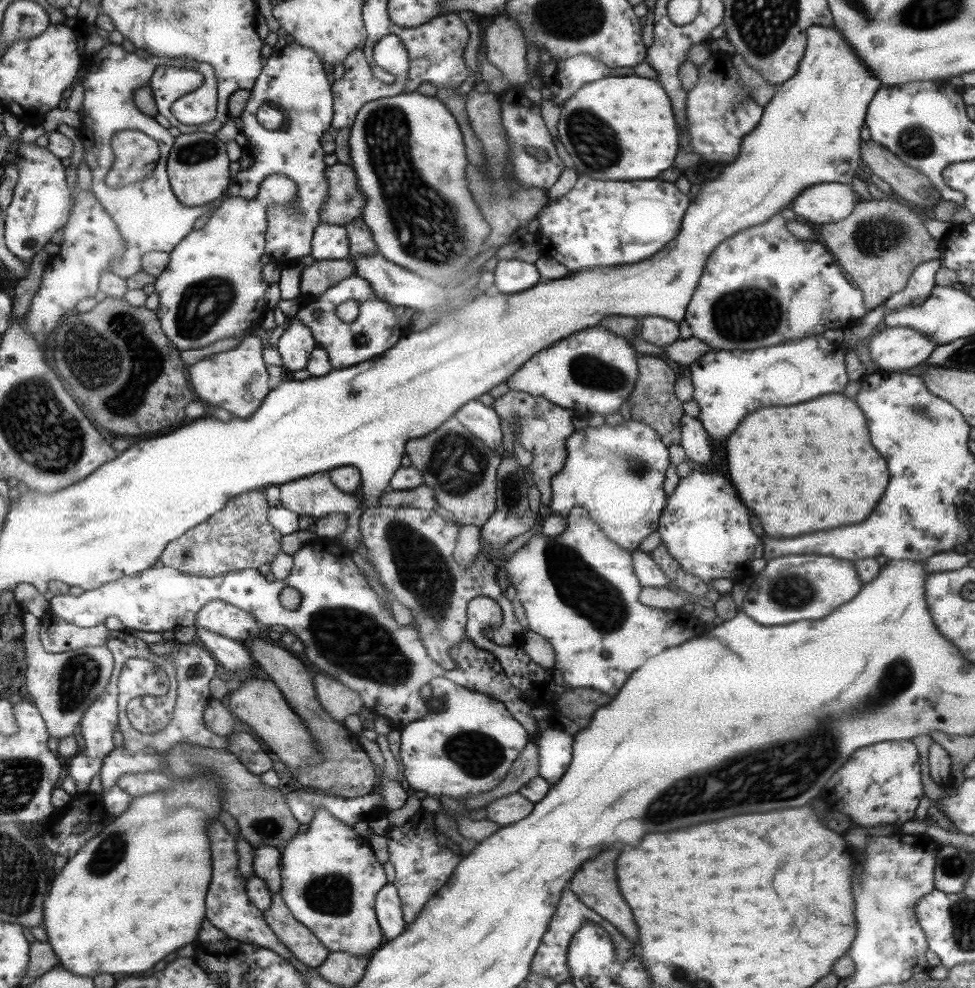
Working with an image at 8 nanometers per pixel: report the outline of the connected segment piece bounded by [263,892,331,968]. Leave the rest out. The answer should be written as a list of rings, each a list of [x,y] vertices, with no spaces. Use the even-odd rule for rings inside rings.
[[[281,893],[271,894],[271,901],[263,915],[286,949],[310,968],[318,968],[329,959],[330,950],[321,944],[314,932],[294,918]]]

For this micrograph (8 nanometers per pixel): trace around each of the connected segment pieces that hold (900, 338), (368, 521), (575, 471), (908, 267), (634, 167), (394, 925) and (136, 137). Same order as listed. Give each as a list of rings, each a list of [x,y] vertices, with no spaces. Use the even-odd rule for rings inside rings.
[[[888,328],[872,337],[870,355],[879,371],[906,371],[924,364],[938,346],[932,337],[925,336],[916,329]]]
[[[376,506],[364,510],[359,525],[373,573],[404,608],[412,611],[418,636],[436,664],[443,669],[457,667],[450,650],[469,640],[466,635],[468,606],[477,596],[495,600],[503,613],[501,625],[486,628],[484,633],[497,645],[521,645],[524,632],[512,608],[511,594],[503,592],[496,582],[496,565],[484,556],[479,556],[477,562],[468,567],[457,562],[455,555],[461,528],[456,522],[447,522],[434,509]]]
[[[632,419],[624,420],[617,426],[606,423],[600,428],[589,426],[586,430],[575,431],[566,440],[566,448],[569,456],[565,468],[552,479],[552,512],[567,517],[574,507],[585,508],[610,540],[626,550],[638,549],[642,540],[658,530],[662,511],[668,503],[665,492],[666,472],[673,462],[669,447],[657,430]]]
[[[896,199],[860,200],[854,212],[837,223],[818,227],[818,237],[834,253],[842,268],[865,296],[866,313],[882,306],[896,292],[902,291],[914,269],[932,259],[940,259],[938,244],[909,207]]]
[[[636,74],[632,76],[610,76],[605,79],[585,84],[581,90],[574,92],[574,96],[566,102],[562,102],[561,114],[558,121],[558,137],[559,141],[564,144],[568,154],[574,160],[575,172],[578,175],[586,174],[586,176],[594,176],[594,180],[652,180],[658,178],[664,170],[668,170],[674,164],[674,158],[678,154],[678,128],[676,128],[676,120],[674,120],[674,112],[665,87],[657,80],[651,78],[640,77]]]
[[[386,884],[377,894],[377,920],[388,941],[398,938],[407,927],[401,900],[394,884]]]
[[[124,130],[114,134],[114,166],[107,181],[113,187],[124,187],[148,177],[158,165],[160,148],[158,142],[135,130]]]

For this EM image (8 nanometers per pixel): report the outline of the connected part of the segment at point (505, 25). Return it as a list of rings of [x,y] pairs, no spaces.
[[[506,14],[496,15],[492,24],[486,28],[484,37],[486,56],[490,60],[490,64],[494,65],[504,74],[504,78],[508,80],[510,87],[522,86],[530,81],[532,76],[526,73],[526,68],[528,68],[528,44],[525,40],[524,32],[517,21]]]

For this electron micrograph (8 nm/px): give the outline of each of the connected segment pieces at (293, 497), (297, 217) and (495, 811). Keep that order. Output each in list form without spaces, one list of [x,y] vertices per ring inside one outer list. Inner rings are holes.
[[[317,473],[306,479],[280,485],[279,489],[279,502],[284,508],[295,512],[299,516],[310,516],[314,521],[322,518],[322,516],[328,516],[332,512],[348,515],[361,507],[360,501],[353,494],[342,492],[341,489],[333,484],[326,473]]]
[[[290,35],[279,37],[277,45],[273,46],[271,55],[266,59],[265,70],[258,75],[257,84],[250,91],[250,96],[246,108],[242,111],[241,134],[247,140],[247,146],[250,148],[251,157],[254,158],[254,164],[246,170],[240,170],[238,175],[234,176],[234,182],[230,185],[230,192],[226,197],[242,196],[246,200],[257,198],[262,182],[270,174],[284,174],[288,176],[297,186],[296,200],[294,204],[280,206],[280,204],[270,204],[268,206],[269,230],[266,238],[266,254],[272,262],[276,262],[281,268],[292,264],[294,261],[310,255],[312,250],[313,236],[318,224],[322,223],[321,211],[328,198],[328,179],[326,179],[327,165],[324,163],[324,157],[327,155],[322,148],[322,140],[325,133],[330,130],[332,118],[334,116],[334,96],[332,96],[332,85],[328,81],[327,71],[329,68],[320,60],[320,57],[312,48],[300,46]],[[263,104],[270,104],[283,112],[285,123],[280,129],[266,129],[256,118],[260,107]]]
[[[519,792],[509,794],[488,804],[487,820],[496,822],[500,827],[508,827],[529,816],[534,810],[534,805]]]

